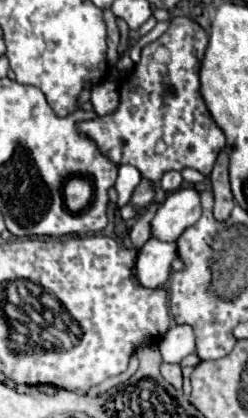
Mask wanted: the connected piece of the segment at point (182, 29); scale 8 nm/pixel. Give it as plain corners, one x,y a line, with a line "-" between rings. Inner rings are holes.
173,18
169,30
155,42
147,44
141,52
141,62
133,70
133,74
121,84
121,104
113,114
101,116
89,121
77,123
77,130
89,138
93,138
111,158
113,162
135,166
143,178
151,178
153,182
161,180
167,170
183,170
185,166
199,170
203,176
211,174
211,168
217,160
217,152
225,148
225,134
211,118
203,96
199,96
199,68
207,50
205,30
193,22
191,18
-
133,96
139,96
139,106
133,102

